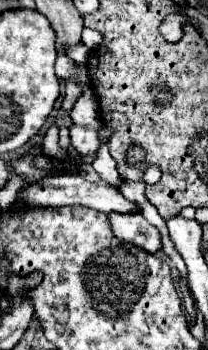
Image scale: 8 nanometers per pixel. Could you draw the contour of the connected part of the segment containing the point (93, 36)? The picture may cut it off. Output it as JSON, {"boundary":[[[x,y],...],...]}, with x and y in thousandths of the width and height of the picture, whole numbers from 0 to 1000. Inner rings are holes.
{"boundary":[[[404,83],[394,94],[394,123],[423,134],[423,140],[452,140],[490,123],[490,100],[471,89],[442,89],[442,83]]]}

